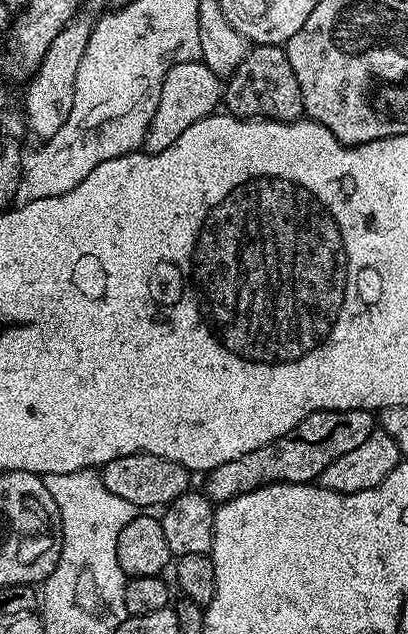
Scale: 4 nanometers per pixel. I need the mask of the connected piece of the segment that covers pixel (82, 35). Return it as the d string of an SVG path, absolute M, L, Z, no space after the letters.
M76 18L66 25L45 53L44 60L38 66L37 72L27 83L28 90L24 98L24 118L30 133L38 140L51 138L63 127L64 120L72 110L75 100L75 80L81 57L87 48L88 36L92 29L91 23Z

